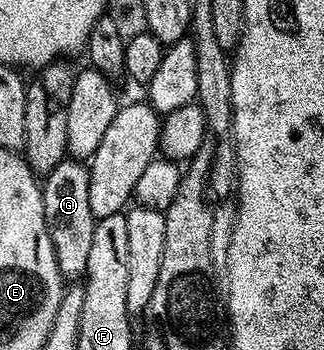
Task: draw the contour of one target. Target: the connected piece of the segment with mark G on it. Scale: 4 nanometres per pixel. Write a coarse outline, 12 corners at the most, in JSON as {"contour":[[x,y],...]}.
{"contour":[[72,158],[44,177],[55,262],[80,281],[98,221],[88,167]]}

